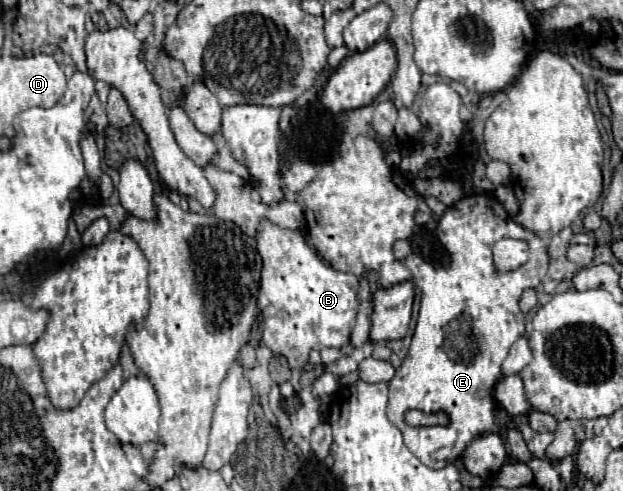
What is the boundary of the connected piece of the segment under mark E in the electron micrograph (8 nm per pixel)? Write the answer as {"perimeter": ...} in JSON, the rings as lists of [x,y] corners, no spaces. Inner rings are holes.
{"perimeter":[[[490,195],[462,197],[456,205],[446,209],[438,221],[436,233],[440,243],[450,253],[450,265],[446,265],[446,269],[434,267],[420,255],[410,255],[404,259],[404,265],[412,273],[412,283],[422,289],[422,303],[408,355],[390,381],[388,399],[390,421],[402,431],[406,447],[410,447],[410,451],[428,467],[430,433],[434,433],[434,451],[450,445],[456,459],[474,437],[496,431],[492,389],[496,379],[502,377],[500,365],[506,359],[512,343],[524,335],[524,315],[518,307],[518,299],[526,289],[538,287],[548,271],[546,241],[518,225],[506,213],[504,205]],[[506,237],[526,241],[530,247],[530,259],[518,271],[506,273],[504,281],[492,281],[492,245]],[[458,319],[470,321],[470,333],[476,343],[476,353],[466,359],[450,359],[444,349],[444,331]],[[408,409],[420,409],[424,413],[446,411],[452,423],[448,427],[410,427],[404,421],[404,413]]]}

